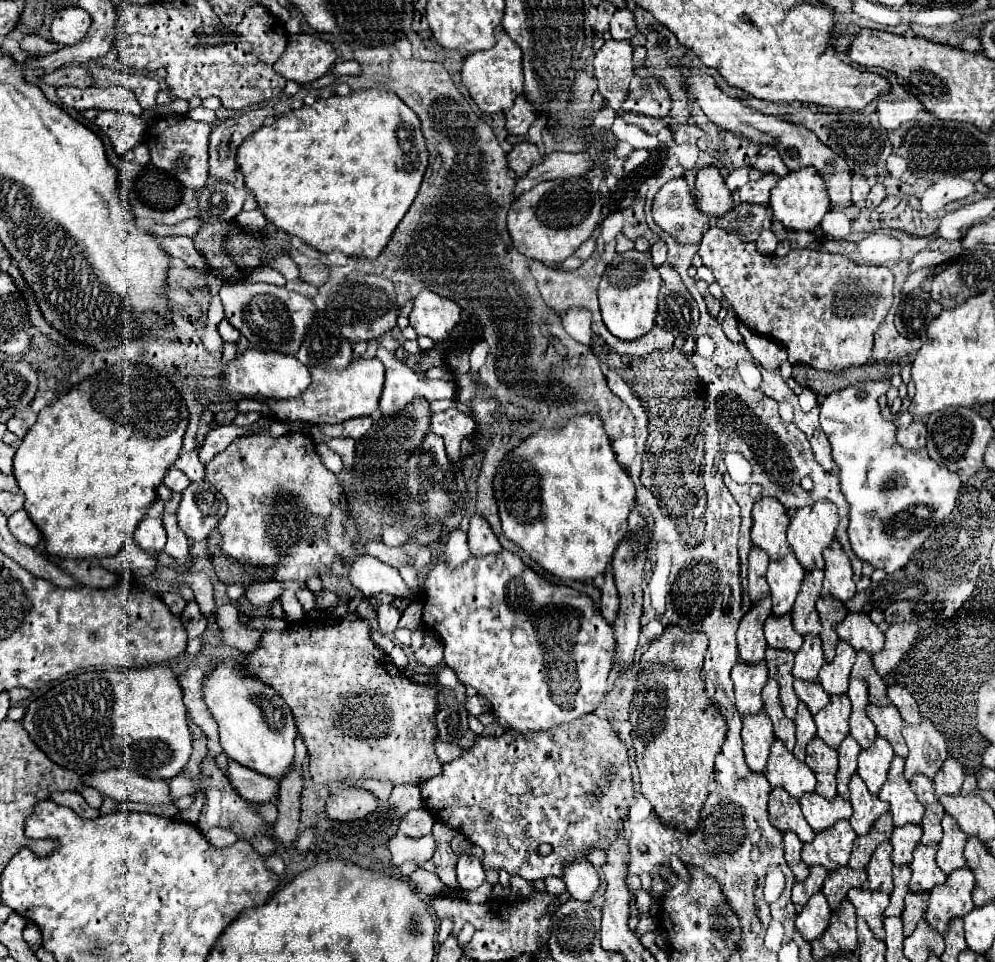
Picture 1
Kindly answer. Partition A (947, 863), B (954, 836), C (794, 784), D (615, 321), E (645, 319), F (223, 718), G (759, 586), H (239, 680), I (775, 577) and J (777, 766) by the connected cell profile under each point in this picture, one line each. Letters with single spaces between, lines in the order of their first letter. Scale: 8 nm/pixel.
A B
C J
D E
F H
G
I

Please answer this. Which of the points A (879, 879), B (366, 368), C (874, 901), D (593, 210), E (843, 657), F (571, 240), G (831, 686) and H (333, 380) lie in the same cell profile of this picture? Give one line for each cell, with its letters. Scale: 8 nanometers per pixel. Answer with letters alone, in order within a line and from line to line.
A
B H
C
D F
E G

